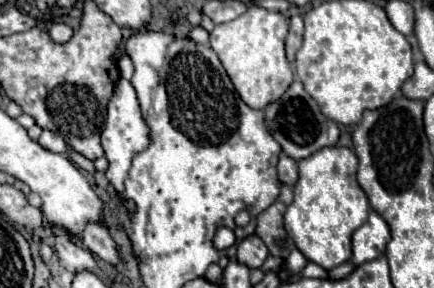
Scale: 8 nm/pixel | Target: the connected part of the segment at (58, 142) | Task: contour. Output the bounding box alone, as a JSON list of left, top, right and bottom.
[39,130,67,154]

